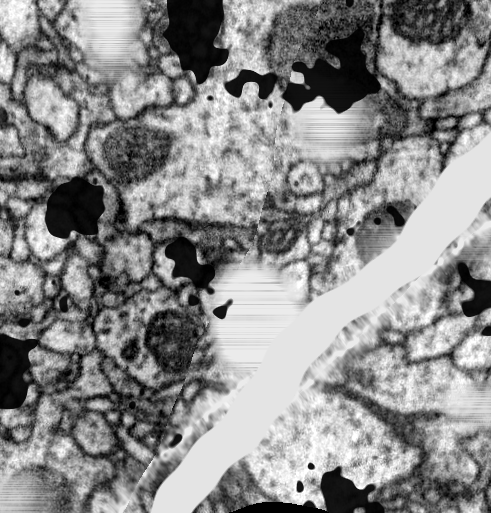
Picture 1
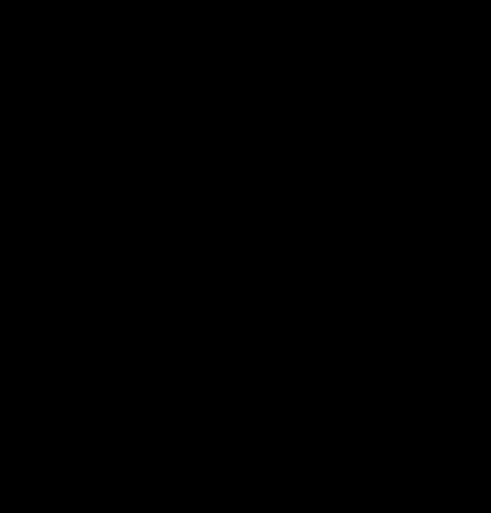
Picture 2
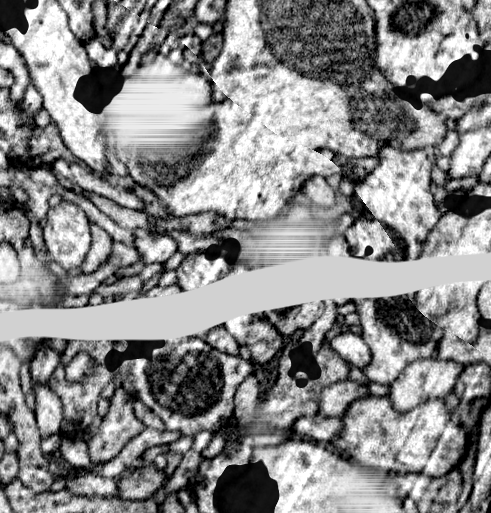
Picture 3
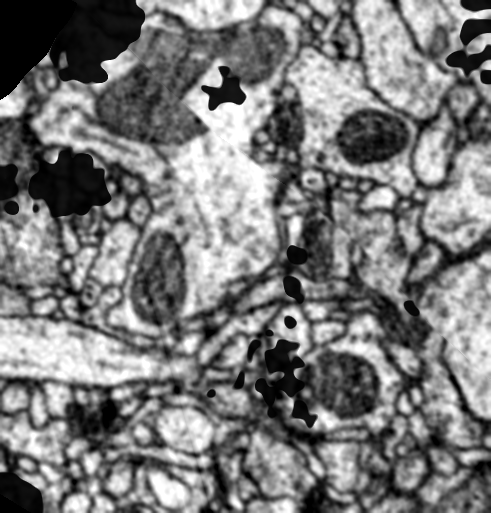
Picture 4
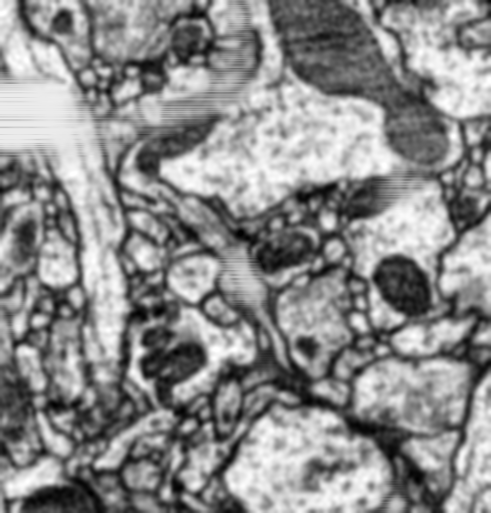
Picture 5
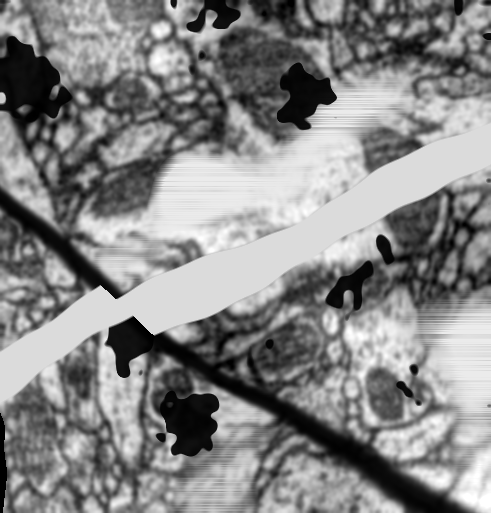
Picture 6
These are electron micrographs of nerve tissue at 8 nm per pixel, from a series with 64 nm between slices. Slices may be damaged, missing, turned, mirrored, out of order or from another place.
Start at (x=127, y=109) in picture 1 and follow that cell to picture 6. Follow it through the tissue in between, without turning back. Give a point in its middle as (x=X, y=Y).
(x=136, y=143)

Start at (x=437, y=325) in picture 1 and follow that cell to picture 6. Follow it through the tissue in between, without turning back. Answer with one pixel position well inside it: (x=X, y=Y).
(x=413, y=443)

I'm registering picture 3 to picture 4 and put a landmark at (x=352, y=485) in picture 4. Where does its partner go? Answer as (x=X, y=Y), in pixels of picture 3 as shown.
(x=109, y=451)

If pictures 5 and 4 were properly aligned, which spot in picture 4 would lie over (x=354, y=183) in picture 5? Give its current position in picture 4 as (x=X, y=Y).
(x=266, y=124)

